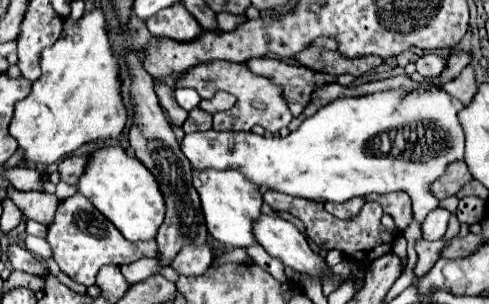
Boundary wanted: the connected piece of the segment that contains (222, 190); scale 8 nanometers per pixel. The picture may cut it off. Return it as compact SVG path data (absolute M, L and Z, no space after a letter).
M194 170L194 188L202 200L202 212L210 236L226 248L248 248L256 244L254 222L262 216L262 194L256 184L244 180L236 170Z

